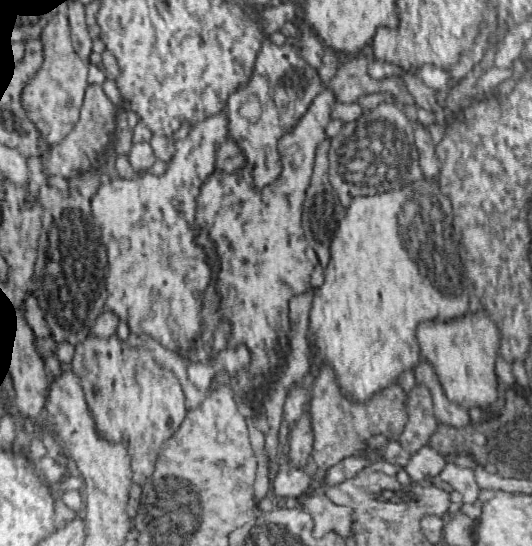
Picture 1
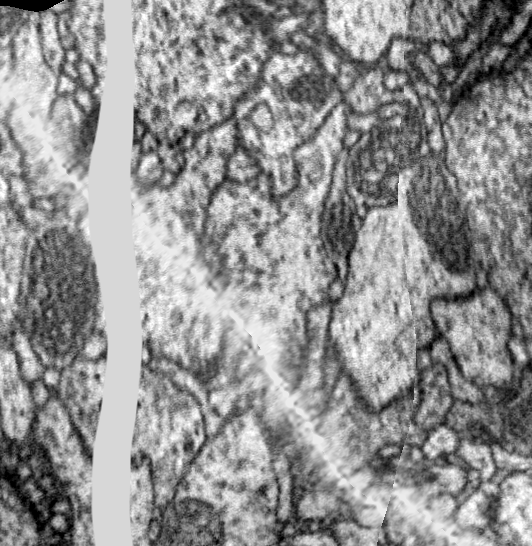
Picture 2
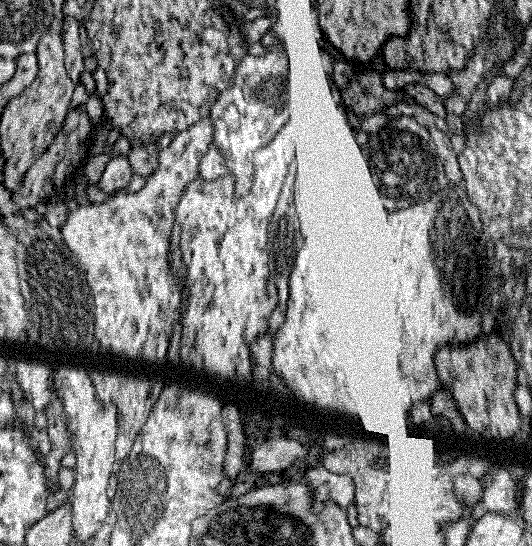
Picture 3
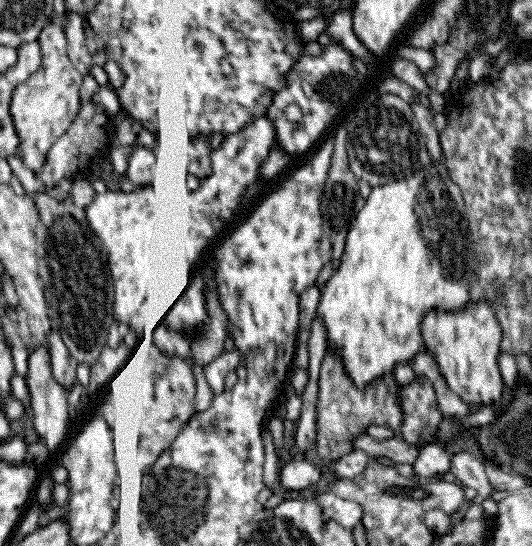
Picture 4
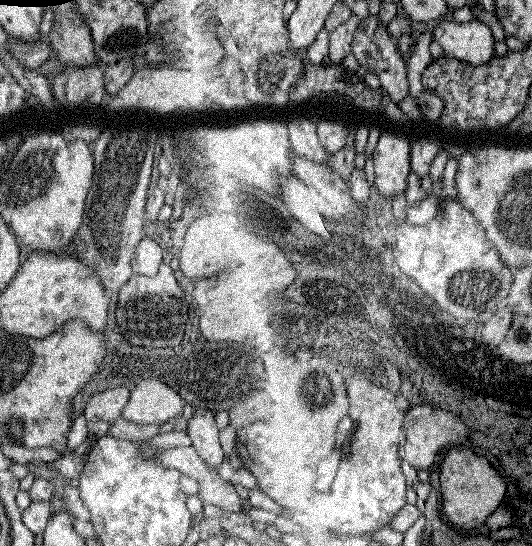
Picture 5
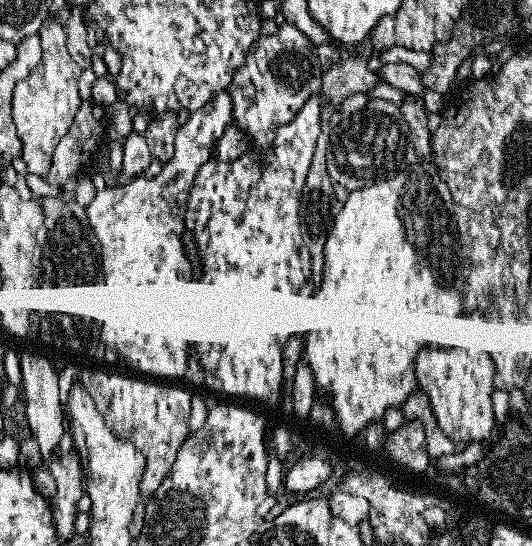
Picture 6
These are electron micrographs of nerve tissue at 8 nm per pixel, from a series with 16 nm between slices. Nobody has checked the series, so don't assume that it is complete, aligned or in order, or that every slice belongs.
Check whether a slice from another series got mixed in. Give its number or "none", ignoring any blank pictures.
5

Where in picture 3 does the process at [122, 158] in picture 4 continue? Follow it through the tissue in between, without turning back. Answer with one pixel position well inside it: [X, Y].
[95, 166]

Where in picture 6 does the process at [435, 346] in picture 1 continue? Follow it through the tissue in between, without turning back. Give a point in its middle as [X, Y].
[461, 380]

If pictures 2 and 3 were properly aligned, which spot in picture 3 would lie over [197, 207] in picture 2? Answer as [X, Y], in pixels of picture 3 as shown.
[166, 208]

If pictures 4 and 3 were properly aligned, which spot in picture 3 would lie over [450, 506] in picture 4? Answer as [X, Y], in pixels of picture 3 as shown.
[478, 470]

